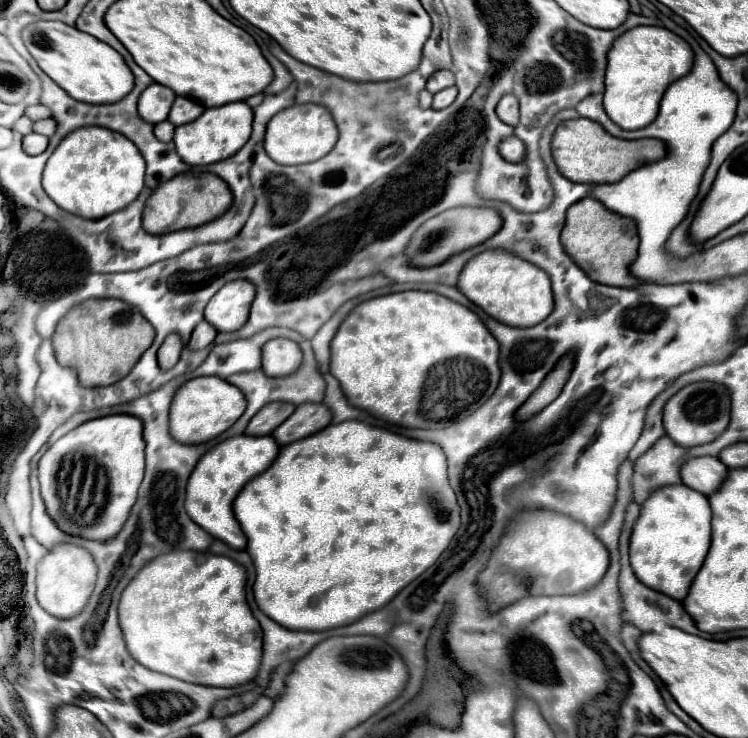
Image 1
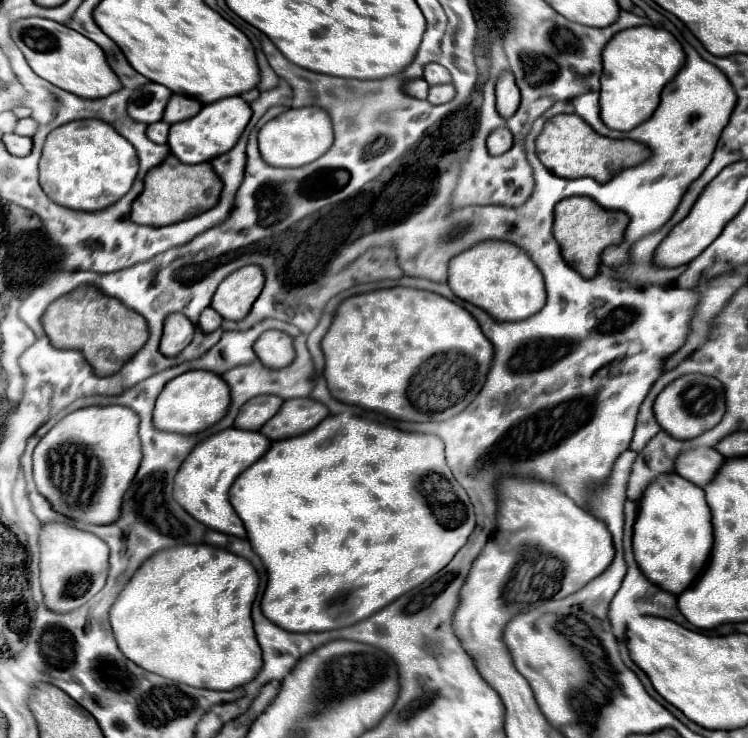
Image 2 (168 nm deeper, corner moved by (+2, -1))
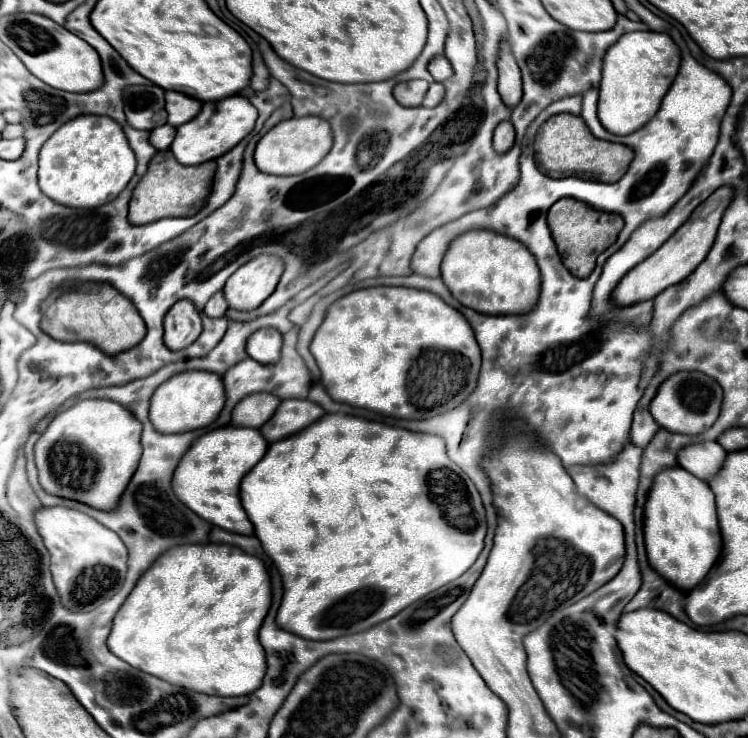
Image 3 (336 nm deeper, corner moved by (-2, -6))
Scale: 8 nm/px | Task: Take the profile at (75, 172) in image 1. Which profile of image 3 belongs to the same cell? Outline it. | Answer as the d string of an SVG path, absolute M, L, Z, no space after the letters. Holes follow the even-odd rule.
M79 115L61 125L39 151L39 187L53 201L93 209L113 201L135 175L135 153L121 125L105 115Z

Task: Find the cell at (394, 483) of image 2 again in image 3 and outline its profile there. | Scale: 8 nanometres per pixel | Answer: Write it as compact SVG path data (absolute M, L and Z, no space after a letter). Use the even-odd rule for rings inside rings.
M325 413L313 425L301 429L293 437L285 437L269 445L265 457L243 477L241 481L241 501L249 519L255 525L255 535L259 537L267 555L275 561L281 577L283 577L283 601L277 613L277 623L281 629L289 629L289 633L297 633L299 637L313 641L337 639L343 635L365 631L385 619L391 619L411 603L423 599L427 593L437 591L439 587L461 577L469 567L477 561L479 553L485 545L487 521L485 507L481 503L481 495L475 489L473 481L465 475L465 471L455 465L445 451L445 441L439 435L431 433L415 433L399 427L391 427L379 421L367 421L363 417L345 415L345 413Z

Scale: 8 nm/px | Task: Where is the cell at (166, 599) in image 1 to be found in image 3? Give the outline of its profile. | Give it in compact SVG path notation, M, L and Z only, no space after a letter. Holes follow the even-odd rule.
M225 543L177 545L165 551L141 575L113 619L107 647L131 667L177 687L221 697L249 695L261 687L267 671L265 651L257 639L257 631L269 607L271 579L259 557Z

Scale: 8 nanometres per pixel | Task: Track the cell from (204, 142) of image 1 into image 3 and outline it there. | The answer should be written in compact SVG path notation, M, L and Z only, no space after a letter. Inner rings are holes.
M241 95L225 97L221 101L207 101L203 103L199 115L193 121L177 127L177 137L171 145L171 151L177 157L177 161L181 161L181 165L199 165L217 159L223 153L231 151L247 133L251 133L255 121L257 109Z

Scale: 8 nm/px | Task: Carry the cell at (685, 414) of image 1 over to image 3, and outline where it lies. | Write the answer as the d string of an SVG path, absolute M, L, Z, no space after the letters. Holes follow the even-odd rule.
M683 371L683 373L673 373L659 385L657 395L649 403L649 411L663 429L669 429L673 433L699 435L701 431L709 429L719 417L721 399L723 391L717 385L717 381L713 381L711 377L699 371Z

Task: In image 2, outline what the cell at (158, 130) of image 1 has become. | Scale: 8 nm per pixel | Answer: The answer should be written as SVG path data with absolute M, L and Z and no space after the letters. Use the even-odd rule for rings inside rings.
M155 122L147 126L147 136L149 140L157 142L157 144L167 144L167 136L169 136L169 124L165 122Z

